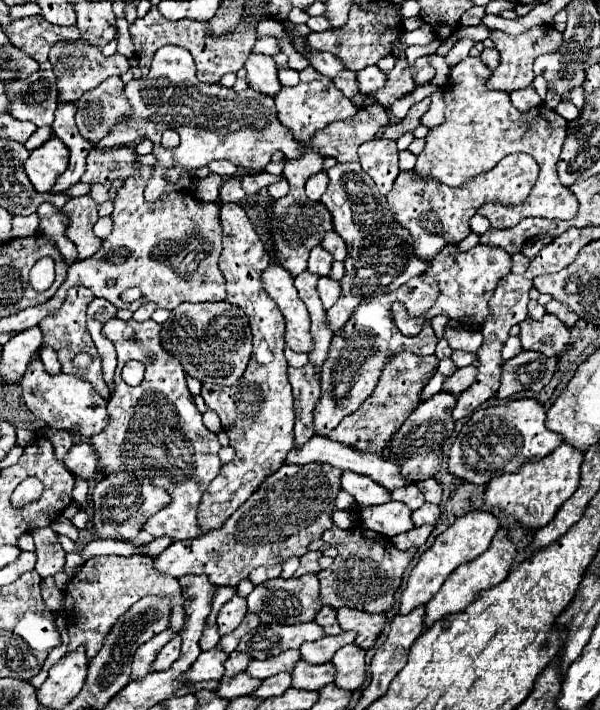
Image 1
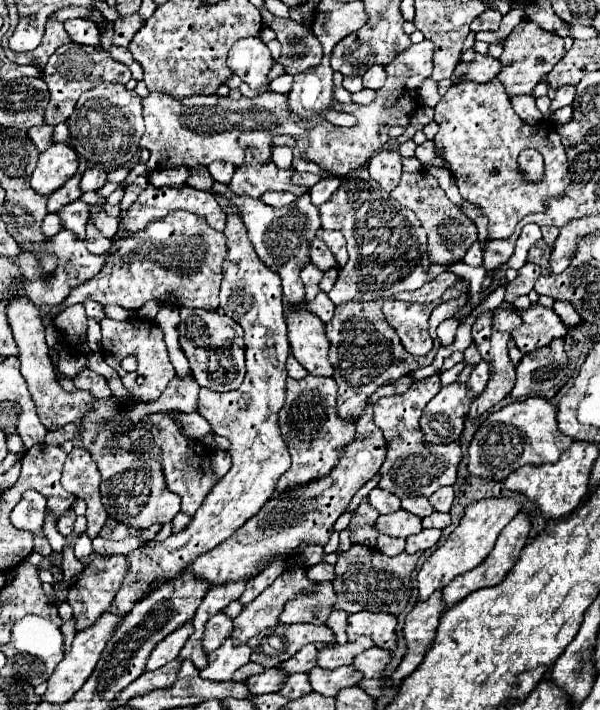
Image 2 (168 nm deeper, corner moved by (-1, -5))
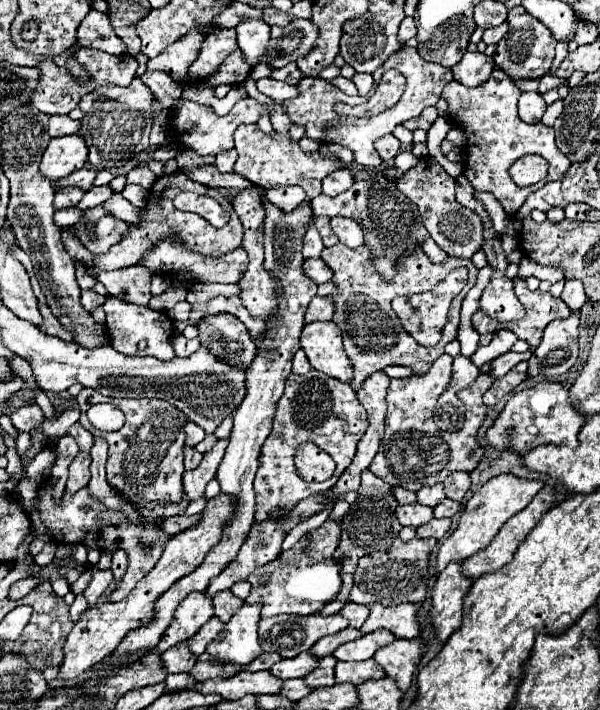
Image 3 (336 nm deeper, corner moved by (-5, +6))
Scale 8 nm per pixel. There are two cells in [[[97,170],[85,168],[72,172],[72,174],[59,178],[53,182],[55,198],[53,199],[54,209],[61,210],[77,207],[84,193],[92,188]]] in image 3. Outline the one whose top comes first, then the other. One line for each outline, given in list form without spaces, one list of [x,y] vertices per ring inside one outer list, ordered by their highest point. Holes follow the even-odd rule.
[[[85,168],[72,172],[72,174],[59,178],[53,182],[55,190],[68,187],[77,187],[82,191],[87,191],[92,188],[94,177],[97,175],[97,170],[94,168]]]
[[[68,187],[55,190],[53,199],[54,209],[61,210],[71,207],[77,207],[80,200],[84,197],[85,191],[77,187]]]

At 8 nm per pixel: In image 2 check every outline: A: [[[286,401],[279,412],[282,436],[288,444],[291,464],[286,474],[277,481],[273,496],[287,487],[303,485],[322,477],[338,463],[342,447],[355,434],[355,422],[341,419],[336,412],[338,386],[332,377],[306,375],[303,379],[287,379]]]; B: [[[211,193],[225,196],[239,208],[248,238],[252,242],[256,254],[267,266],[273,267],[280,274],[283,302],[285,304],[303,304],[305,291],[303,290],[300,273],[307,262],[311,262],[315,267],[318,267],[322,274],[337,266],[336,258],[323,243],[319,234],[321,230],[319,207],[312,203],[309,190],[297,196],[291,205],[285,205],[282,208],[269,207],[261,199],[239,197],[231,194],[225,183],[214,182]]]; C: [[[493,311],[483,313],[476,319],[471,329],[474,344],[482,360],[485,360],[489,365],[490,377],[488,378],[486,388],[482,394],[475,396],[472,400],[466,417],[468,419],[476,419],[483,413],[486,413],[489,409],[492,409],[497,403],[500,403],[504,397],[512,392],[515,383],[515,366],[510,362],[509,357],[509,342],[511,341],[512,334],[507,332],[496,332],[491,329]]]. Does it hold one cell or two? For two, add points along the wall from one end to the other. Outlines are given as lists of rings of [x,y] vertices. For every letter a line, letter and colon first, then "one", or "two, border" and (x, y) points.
A: one
B: two, border (319, 234), (309, 244), (310, 261)
C: one

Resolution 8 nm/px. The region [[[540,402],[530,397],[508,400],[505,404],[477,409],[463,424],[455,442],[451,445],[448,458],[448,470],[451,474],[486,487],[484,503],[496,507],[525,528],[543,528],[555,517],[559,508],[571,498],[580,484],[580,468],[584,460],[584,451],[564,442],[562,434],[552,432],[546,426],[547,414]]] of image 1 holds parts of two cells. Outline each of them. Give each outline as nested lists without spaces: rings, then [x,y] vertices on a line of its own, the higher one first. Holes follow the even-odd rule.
[[[530,395],[519,400],[508,400],[499,406],[477,409],[468,417],[451,445],[449,472],[462,481],[486,487],[498,474],[516,473],[527,462],[536,462],[551,454],[564,439],[562,434],[547,428],[547,414],[541,405]]]
[[[566,442],[551,454],[536,462],[527,462],[516,473],[498,474],[486,485],[484,503],[496,507],[525,528],[543,528],[555,517],[559,508],[571,498],[580,484],[580,468],[584,451],[578,451]]]

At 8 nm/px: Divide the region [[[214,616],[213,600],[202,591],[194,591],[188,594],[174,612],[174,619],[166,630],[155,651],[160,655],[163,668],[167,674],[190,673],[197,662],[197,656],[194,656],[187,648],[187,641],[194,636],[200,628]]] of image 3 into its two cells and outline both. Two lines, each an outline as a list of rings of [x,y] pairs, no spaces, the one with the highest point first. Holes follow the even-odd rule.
[[[202,591],[188,594],[174,612],[174,619],[166,630],[155,651],[163,654],[166,650],[185,642],[214,616],[213,600]]]
[[[187,641],[179,642],[159,655],[167,674],[190,673],[197,662],[197,656],[187,648]]]

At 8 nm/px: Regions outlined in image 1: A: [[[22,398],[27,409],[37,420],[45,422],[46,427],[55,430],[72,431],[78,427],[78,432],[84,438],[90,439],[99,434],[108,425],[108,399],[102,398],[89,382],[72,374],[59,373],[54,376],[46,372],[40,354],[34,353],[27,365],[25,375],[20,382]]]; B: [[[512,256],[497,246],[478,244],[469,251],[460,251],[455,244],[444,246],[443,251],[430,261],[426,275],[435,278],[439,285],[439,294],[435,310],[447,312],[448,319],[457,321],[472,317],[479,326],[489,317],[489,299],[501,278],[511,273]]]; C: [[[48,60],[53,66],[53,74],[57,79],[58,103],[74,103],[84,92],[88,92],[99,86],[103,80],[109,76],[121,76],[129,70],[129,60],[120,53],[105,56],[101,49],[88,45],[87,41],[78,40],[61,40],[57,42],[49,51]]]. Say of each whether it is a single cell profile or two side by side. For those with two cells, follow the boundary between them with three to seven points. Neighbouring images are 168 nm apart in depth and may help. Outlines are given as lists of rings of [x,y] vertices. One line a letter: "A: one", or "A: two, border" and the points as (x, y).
A: one
B: one
C: one

